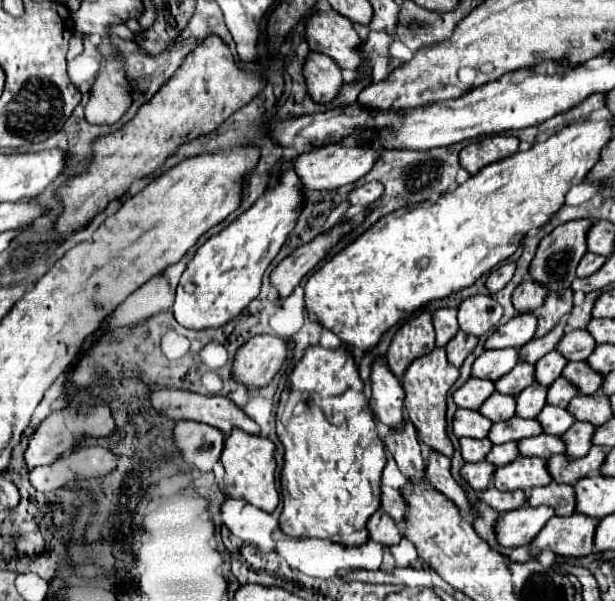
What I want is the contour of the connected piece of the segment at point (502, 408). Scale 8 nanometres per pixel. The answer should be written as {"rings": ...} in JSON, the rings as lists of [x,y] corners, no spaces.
{"rings":[[[492,393],[480,407],[482,415],[486,415],[490,421],[506,421],[516,415],[516,399],[512,395],[502,395],[502,393]]]}

